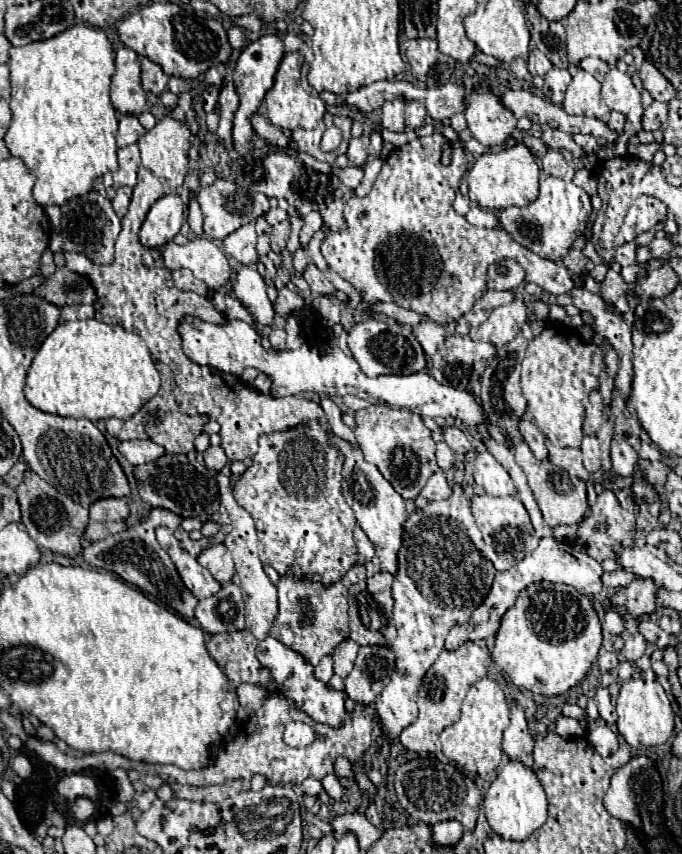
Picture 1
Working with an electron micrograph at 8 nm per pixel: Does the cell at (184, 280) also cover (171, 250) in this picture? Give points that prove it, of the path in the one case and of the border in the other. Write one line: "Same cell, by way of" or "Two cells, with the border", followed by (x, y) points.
Two cells, with the border (171, 272), (184, 268), (191, 270), (197, 279), (201, 279), (201, 281), (207, 284), (211, 293)

